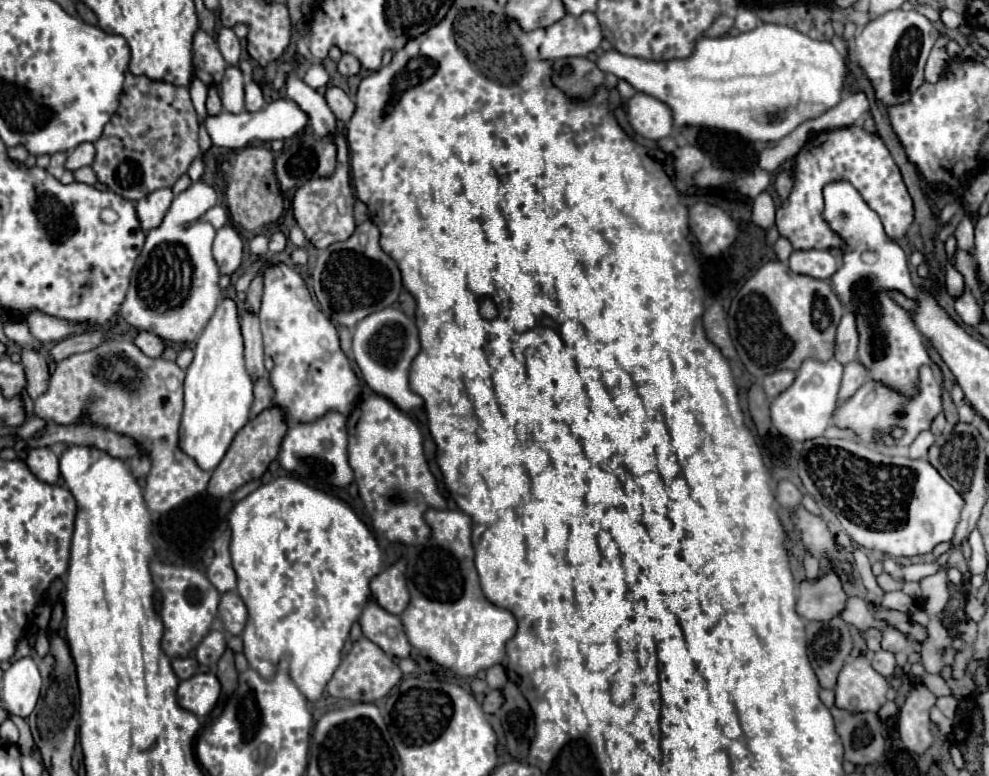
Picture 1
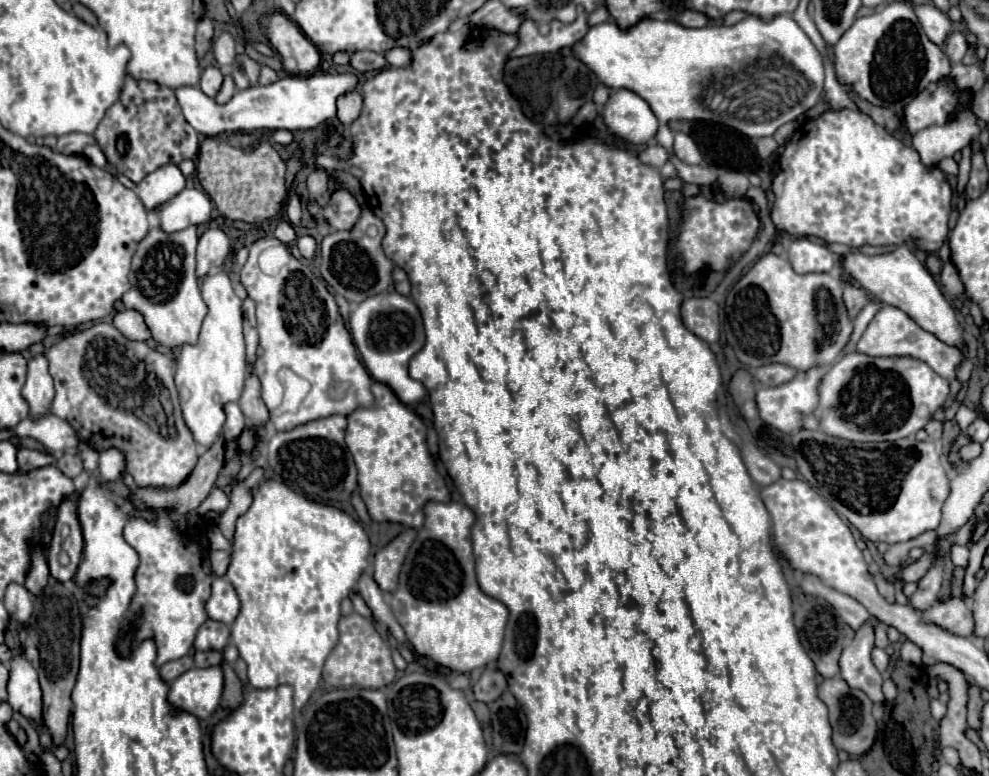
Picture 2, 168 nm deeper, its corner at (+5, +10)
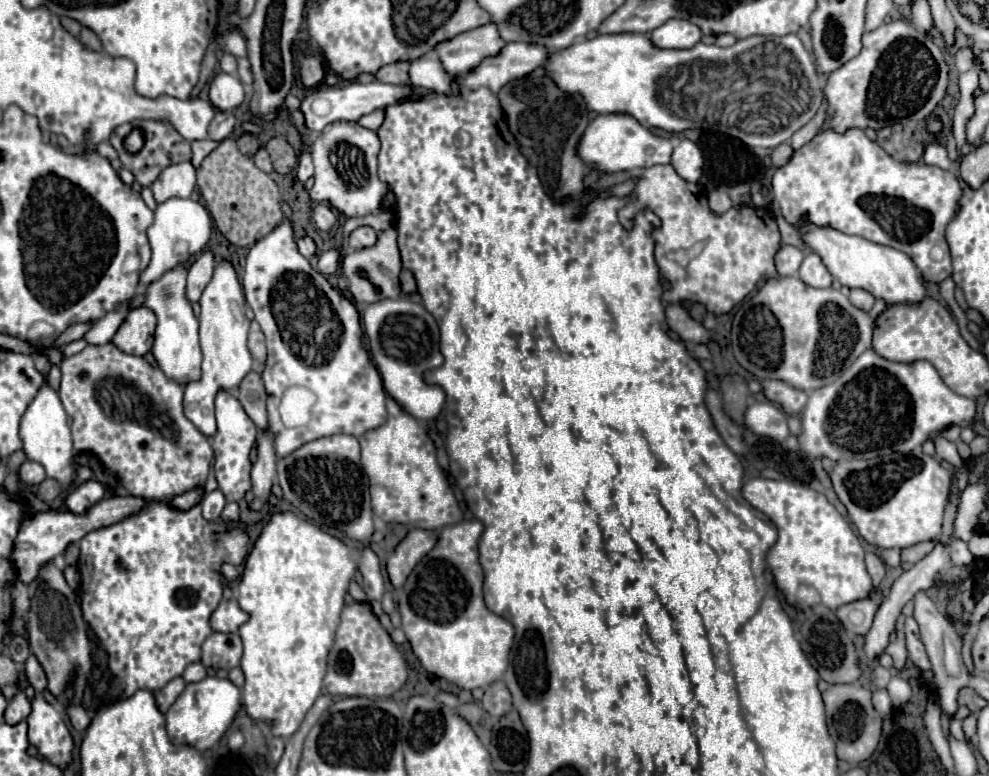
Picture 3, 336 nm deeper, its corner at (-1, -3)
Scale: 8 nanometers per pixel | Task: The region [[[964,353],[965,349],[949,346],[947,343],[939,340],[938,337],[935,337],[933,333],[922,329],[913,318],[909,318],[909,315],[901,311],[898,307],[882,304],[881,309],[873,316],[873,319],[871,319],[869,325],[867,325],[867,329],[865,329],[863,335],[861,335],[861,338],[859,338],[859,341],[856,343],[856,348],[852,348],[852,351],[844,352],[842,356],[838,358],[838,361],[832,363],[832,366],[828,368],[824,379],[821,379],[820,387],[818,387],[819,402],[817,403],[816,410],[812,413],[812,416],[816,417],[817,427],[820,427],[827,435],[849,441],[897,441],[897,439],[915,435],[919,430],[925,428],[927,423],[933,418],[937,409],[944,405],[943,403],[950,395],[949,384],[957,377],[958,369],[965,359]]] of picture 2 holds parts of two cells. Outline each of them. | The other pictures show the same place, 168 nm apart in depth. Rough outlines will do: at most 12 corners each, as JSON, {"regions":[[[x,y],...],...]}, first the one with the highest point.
{"regions":[[[882,304],[856,343],[861,354],[908,356],[955,380],[965,349]],[[856,348],[812,416],[827,435],[897,441],[931,421],[950,380],[915,357]]]}

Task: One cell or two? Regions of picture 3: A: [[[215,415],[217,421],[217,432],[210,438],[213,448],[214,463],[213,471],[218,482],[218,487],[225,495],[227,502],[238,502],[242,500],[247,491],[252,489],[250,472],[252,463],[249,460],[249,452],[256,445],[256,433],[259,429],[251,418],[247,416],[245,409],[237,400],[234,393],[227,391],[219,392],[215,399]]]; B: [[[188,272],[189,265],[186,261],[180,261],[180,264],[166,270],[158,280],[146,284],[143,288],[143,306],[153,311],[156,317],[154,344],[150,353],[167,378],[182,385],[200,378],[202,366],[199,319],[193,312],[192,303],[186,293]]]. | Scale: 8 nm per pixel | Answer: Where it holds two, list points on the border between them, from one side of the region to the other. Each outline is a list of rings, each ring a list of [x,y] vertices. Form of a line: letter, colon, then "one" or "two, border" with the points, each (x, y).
A: one
B: one

